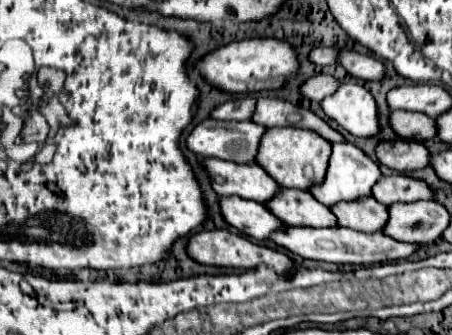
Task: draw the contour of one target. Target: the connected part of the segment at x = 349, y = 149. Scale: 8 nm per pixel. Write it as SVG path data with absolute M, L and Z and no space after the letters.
M338 142L338 144L332 144L332 156L328 162L328 172L324 182L310 186L310 192L320 204L332 206L340 200L354 200L354 198L372 194L372 186L380 180L380 176L382 174L378 170L378 164L372 162L360 148L356 148L350 142Z

